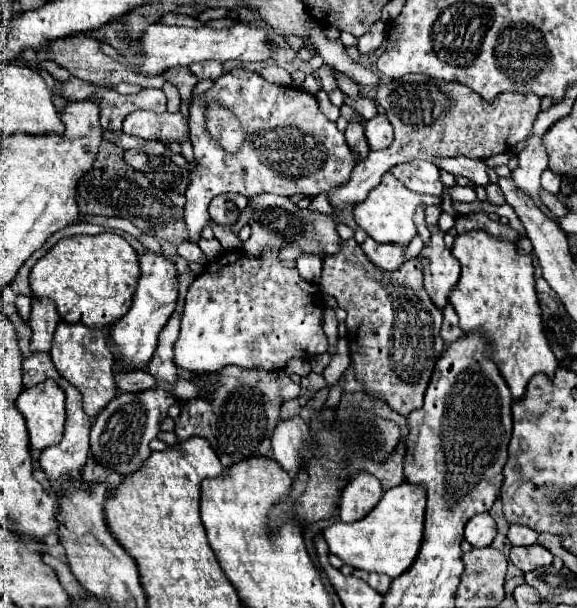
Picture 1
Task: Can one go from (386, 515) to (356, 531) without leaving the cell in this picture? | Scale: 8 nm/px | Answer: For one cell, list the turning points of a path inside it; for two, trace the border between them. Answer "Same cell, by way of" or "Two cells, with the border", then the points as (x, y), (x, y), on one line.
Same cell, by way of (371, 525)

